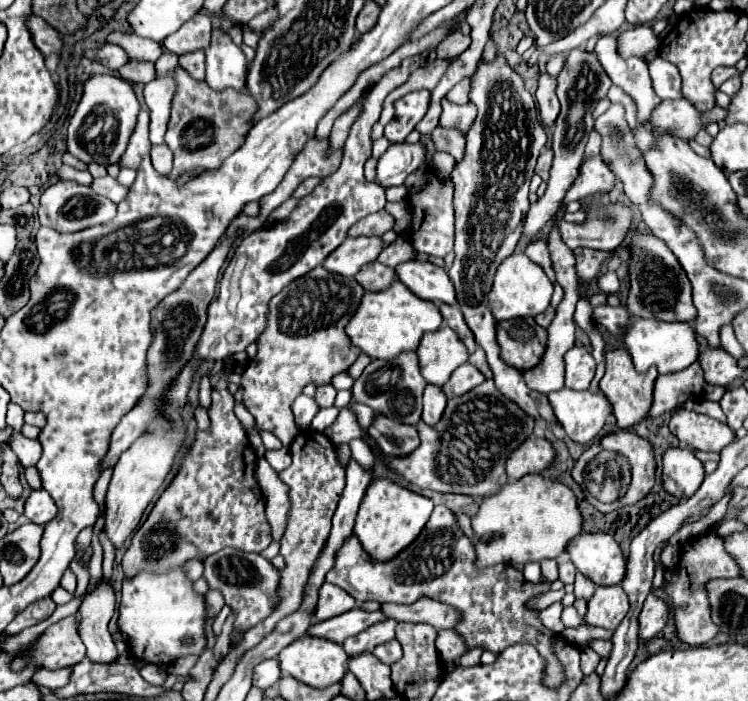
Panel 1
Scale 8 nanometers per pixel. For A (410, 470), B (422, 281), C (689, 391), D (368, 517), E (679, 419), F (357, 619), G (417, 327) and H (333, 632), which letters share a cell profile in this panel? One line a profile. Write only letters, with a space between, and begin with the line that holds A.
A
B
C
D
E
F H
G

